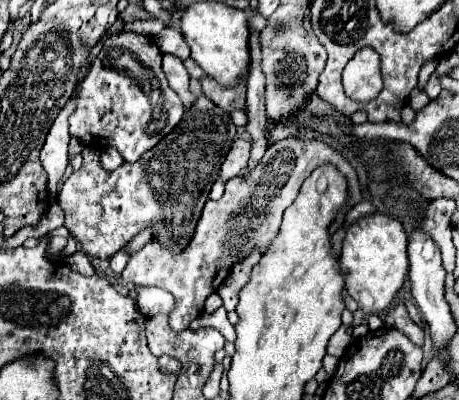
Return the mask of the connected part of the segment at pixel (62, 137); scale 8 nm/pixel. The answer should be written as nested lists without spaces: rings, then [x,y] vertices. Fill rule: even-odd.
[[[68,100],[66,108],[60,110],[60,114],[56,116],[56,120],[46,136],[46,142],[40,150],[40,162],[48,174],[48,190],[50,190],[52,198],[56,196],[58,182],[64,176],[64,170],[68,166],[68,140],[70,140],[68,116],[72,114],[72,110],[74,110],[74,102]]]

